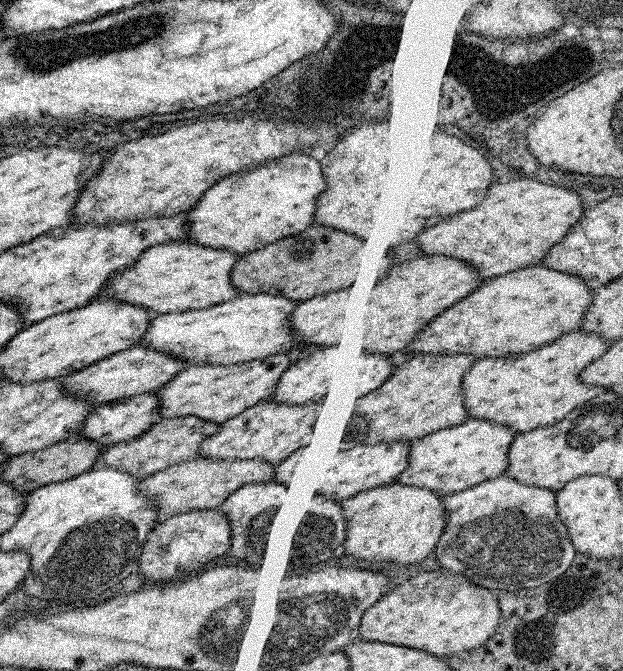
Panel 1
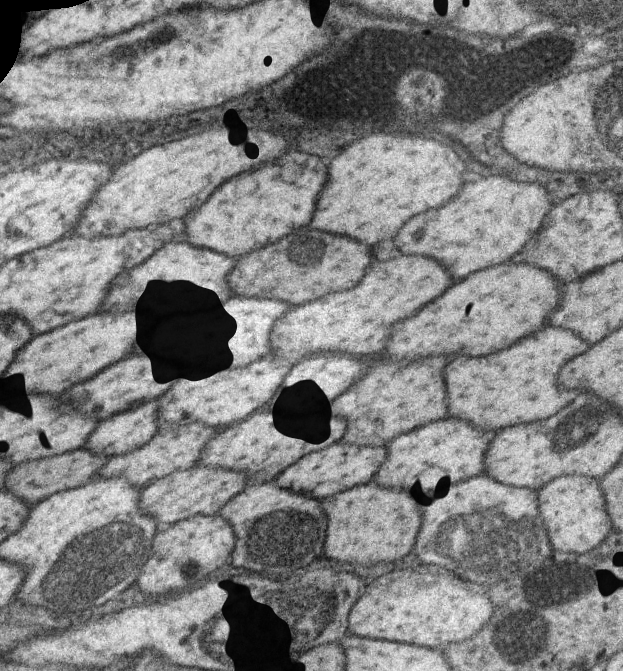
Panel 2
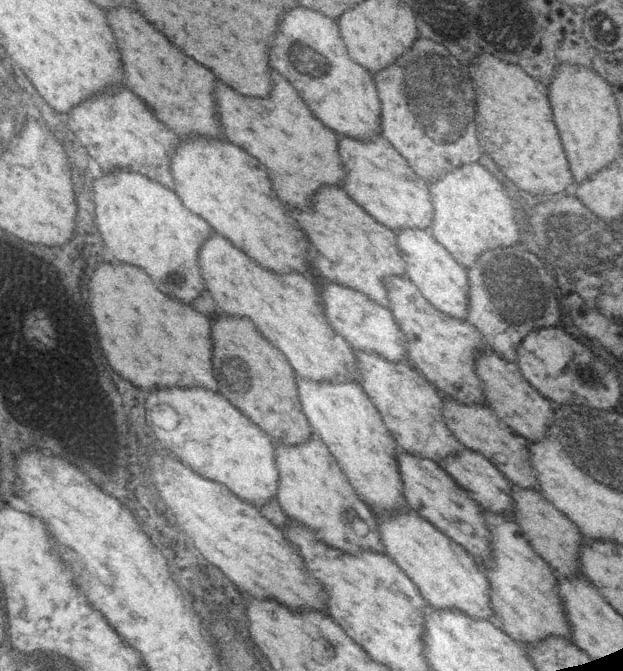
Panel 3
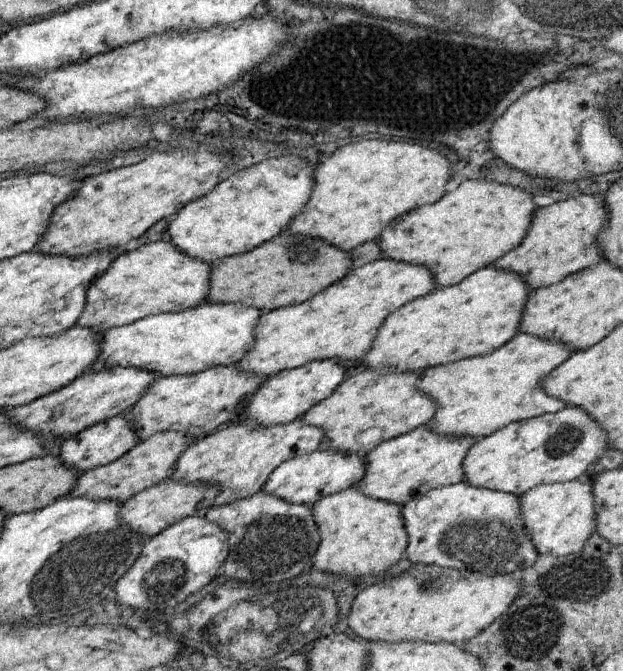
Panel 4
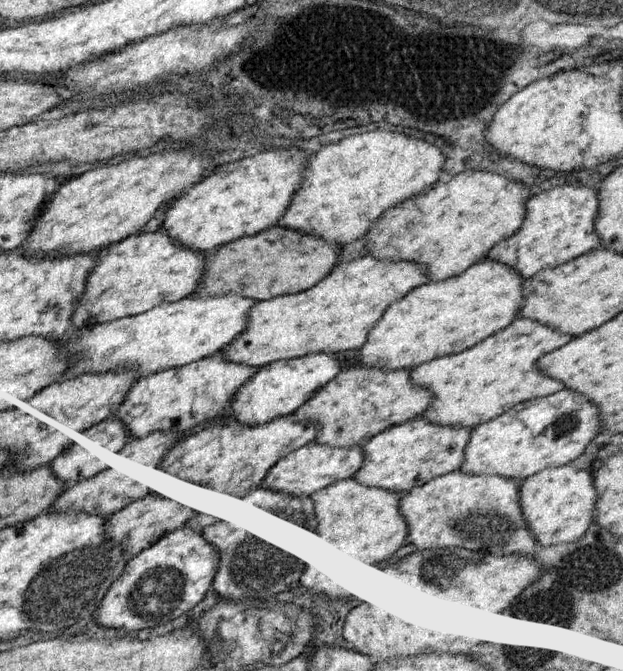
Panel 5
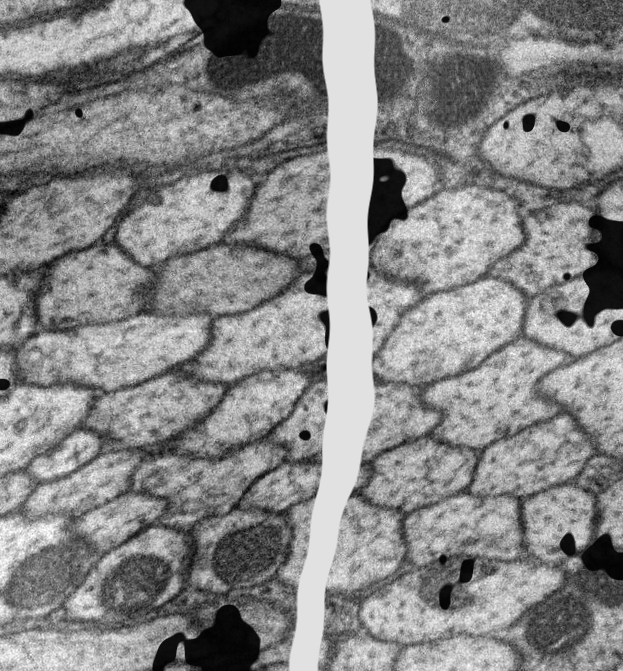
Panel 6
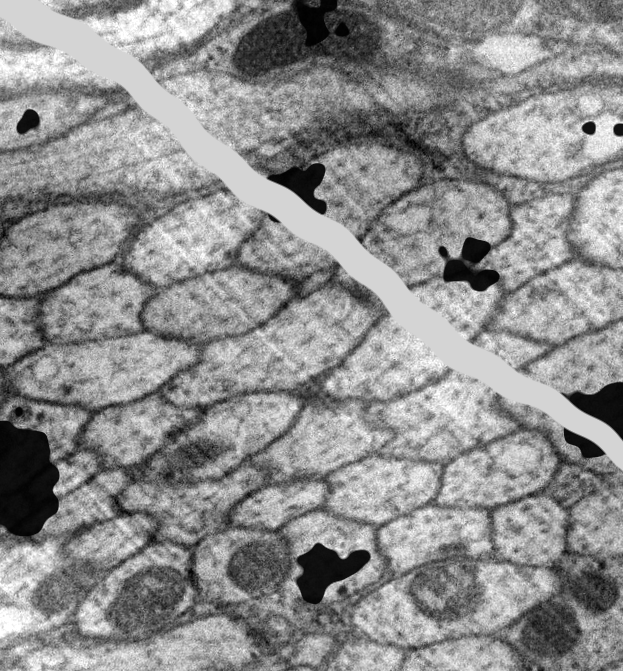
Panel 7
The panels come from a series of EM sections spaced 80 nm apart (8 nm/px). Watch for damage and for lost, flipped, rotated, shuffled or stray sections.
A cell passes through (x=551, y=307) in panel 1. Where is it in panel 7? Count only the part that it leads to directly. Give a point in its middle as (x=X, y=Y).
(x=409, y=348)

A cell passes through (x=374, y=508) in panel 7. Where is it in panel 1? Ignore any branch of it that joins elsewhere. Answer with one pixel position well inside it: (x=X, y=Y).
(x=451, y=460)

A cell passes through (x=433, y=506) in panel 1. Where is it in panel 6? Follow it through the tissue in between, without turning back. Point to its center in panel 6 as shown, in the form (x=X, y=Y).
(x=358, y=546)

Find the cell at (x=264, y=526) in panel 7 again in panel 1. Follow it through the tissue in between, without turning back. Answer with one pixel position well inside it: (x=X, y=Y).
(x=337, y=476)

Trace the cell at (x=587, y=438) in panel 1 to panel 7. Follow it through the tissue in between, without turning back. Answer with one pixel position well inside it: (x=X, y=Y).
(x=517, y=466)

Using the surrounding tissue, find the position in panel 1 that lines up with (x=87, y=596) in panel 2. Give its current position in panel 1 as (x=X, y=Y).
(x=78, y=593)

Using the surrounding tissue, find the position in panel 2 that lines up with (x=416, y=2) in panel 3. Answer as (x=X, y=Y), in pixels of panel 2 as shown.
(x=579, y=560)

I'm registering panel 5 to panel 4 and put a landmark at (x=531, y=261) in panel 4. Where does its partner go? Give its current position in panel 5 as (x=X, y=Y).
(x=536, y=247)

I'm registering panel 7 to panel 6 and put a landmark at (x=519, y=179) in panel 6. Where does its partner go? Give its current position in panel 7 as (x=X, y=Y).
(x=515, y=169)

